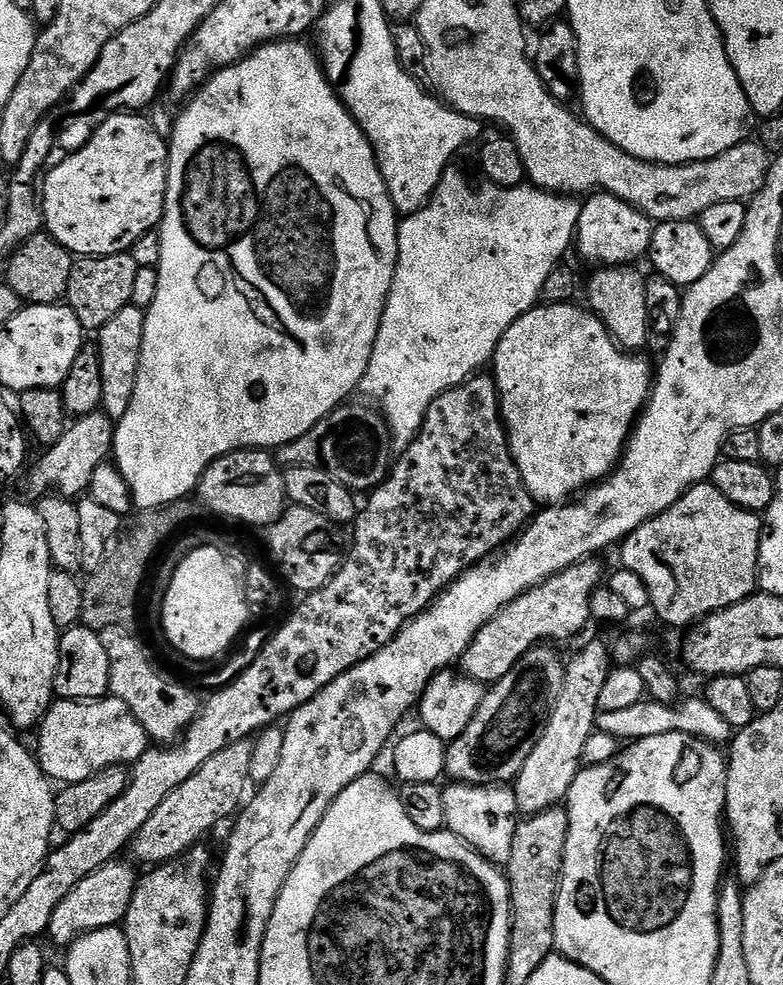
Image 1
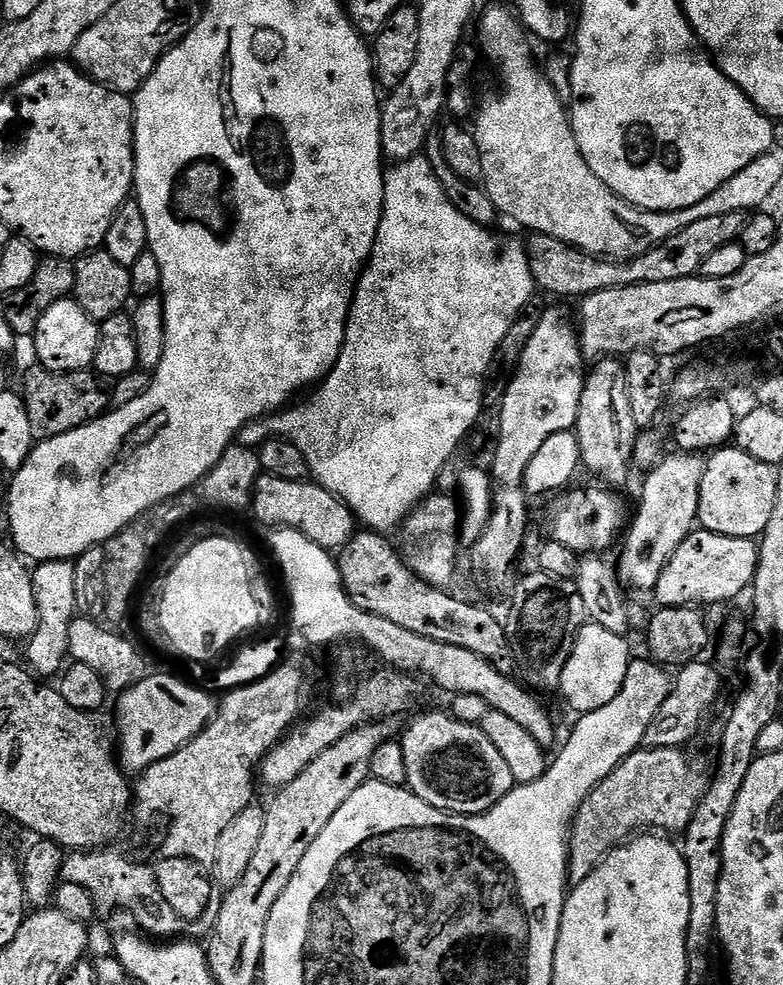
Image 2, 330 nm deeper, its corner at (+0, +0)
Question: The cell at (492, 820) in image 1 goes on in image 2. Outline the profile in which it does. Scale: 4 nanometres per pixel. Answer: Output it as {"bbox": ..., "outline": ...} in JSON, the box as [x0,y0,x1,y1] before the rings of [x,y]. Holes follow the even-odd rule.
{"bbox":[402,712,517,816],"outline":[[[428,712],[402,732],[407,787],[422,802],[456,816],[477,816],[496,805],[517,783],[506,758],[479,723],[457,720],[444,712]]]}

